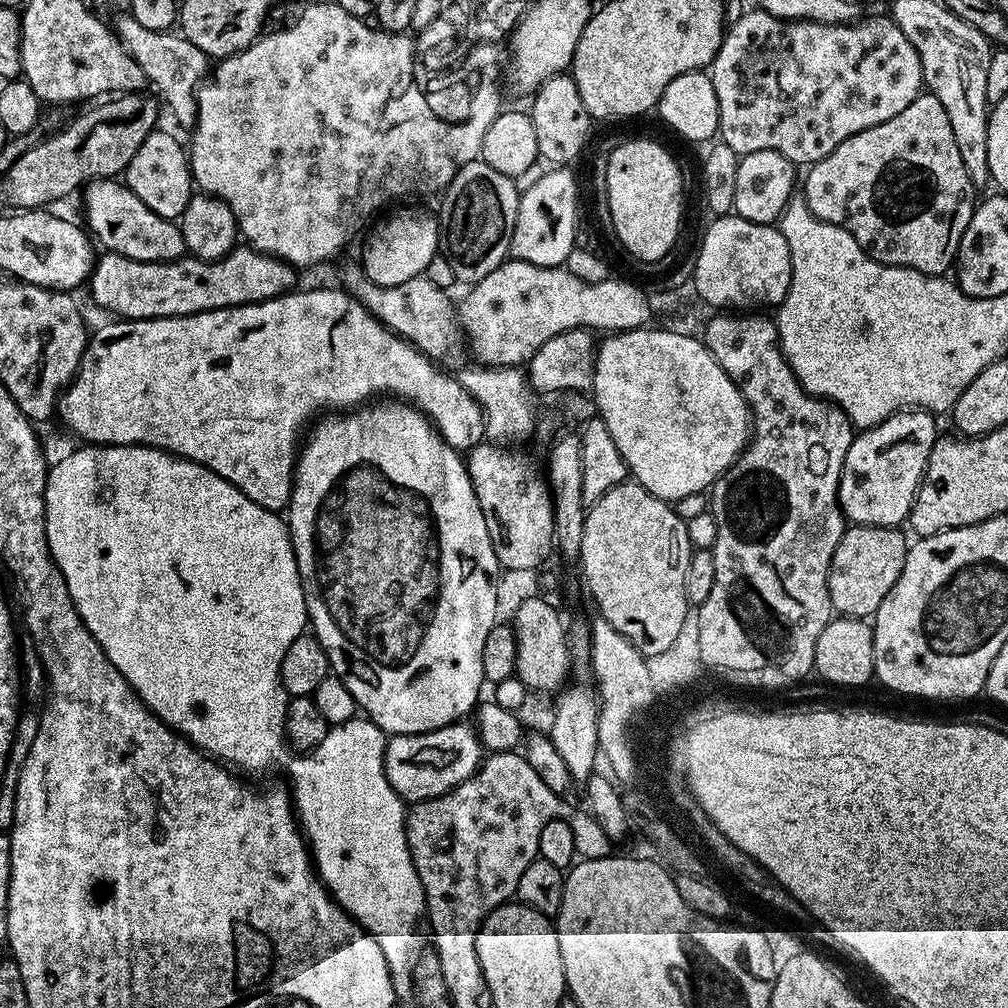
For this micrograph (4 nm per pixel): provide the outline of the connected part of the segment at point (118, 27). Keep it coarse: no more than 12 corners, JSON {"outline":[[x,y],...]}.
{"outline":[[120,14],[114,31],[157,88],[163,107],[189,123],[210,57],[175,31]]}

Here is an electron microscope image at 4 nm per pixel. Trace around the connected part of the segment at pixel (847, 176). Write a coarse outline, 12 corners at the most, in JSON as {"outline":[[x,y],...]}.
{"outline":[[922,94],[802,180],[880,264],[953,267],[974,187]]}

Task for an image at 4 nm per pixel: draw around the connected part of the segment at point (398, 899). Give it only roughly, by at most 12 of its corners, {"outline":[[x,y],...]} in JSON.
{"outline":[[374,721],[288,764],[317,876],[382,946],[397,1001],[425,951],[406,804]]}

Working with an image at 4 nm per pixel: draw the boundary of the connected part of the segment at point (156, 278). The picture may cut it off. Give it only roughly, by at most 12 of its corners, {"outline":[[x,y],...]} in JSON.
{"outline":[[251,246],[220,260],[105,251],[92,300],[125,320],[257,304],[297,269]]}

